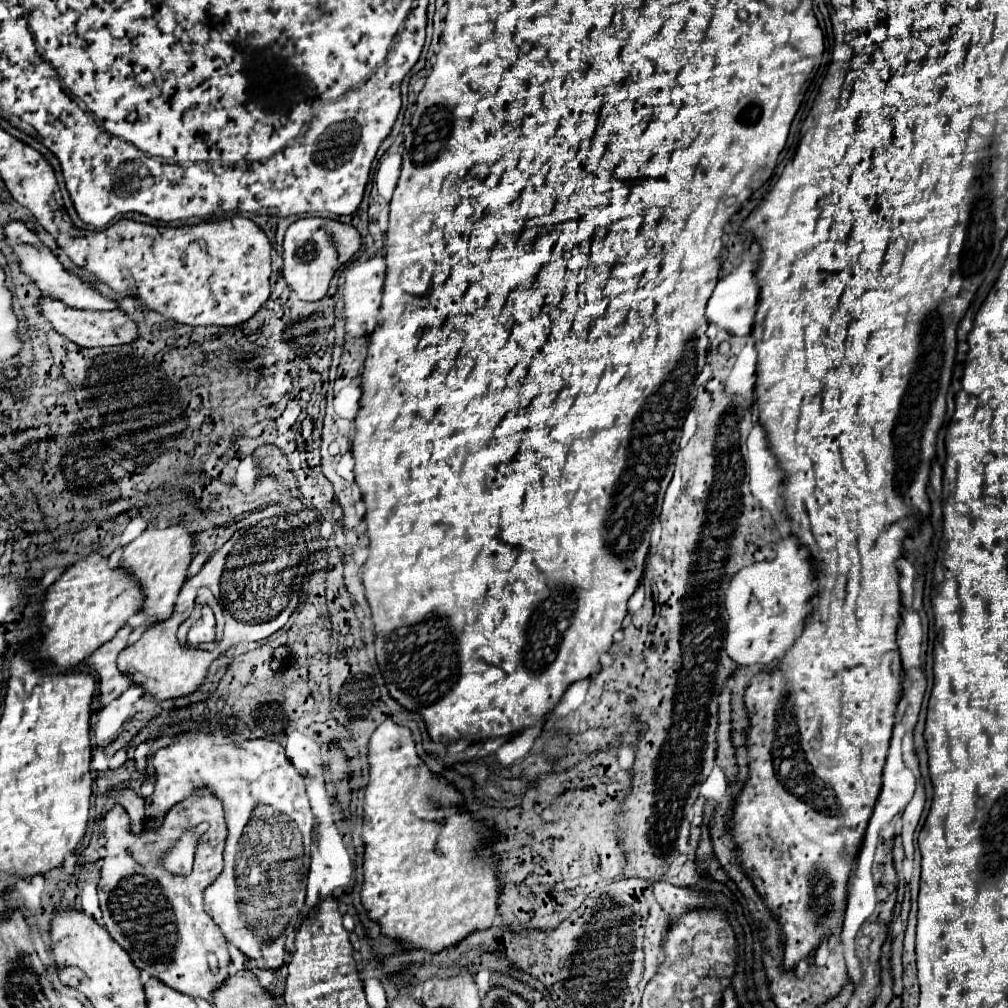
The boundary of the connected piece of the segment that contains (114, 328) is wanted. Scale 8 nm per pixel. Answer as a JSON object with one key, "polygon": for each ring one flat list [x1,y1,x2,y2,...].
{"polygon":[[41,299,39,301,39,309,41,313,51,321,53,329,61,335,65,335,67,339,71,339,73,343,81,345,81,347,107,347,107,345,125,345,125,343,133,343,137,341,139,333,137,333,137,323,133,319,127,317,125,311,121,309,113,309,113,311,81,311,81,309,73,309,57,299]]}

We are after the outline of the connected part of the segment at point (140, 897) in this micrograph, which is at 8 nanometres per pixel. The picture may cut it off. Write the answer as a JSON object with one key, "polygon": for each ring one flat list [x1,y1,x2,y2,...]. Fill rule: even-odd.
{"polygon":[[207,791,193,795,193,799,187,799,185,803,179,803,169,811,165,817,165,823,157,831,145,831,137,837,129,829,129,815,121,805,115,805,113,811,109,811,103,819,105,823,105,849,107,857,103,859,101,879,99,879,99,899,101,899,101,911,103,919,101,923,107,927,109,935,129,953,131,961,137,969,149,971,155,979,165,983,167,987,185,993,195,999,213,1001,213,993,229,979,229,951,227,941,221,933,221,929,213,923,213,919,203,909,203,891,221,875,223,871,223,845,227,837,227,827,223,819,223,807,219,799,213,799],[199,823,207,823,209,829,199,837,195,847,195,865,193,871,185,877,177,877,169,873,159,861,165,849,173,847,177,839,187,831,197,827]]}

